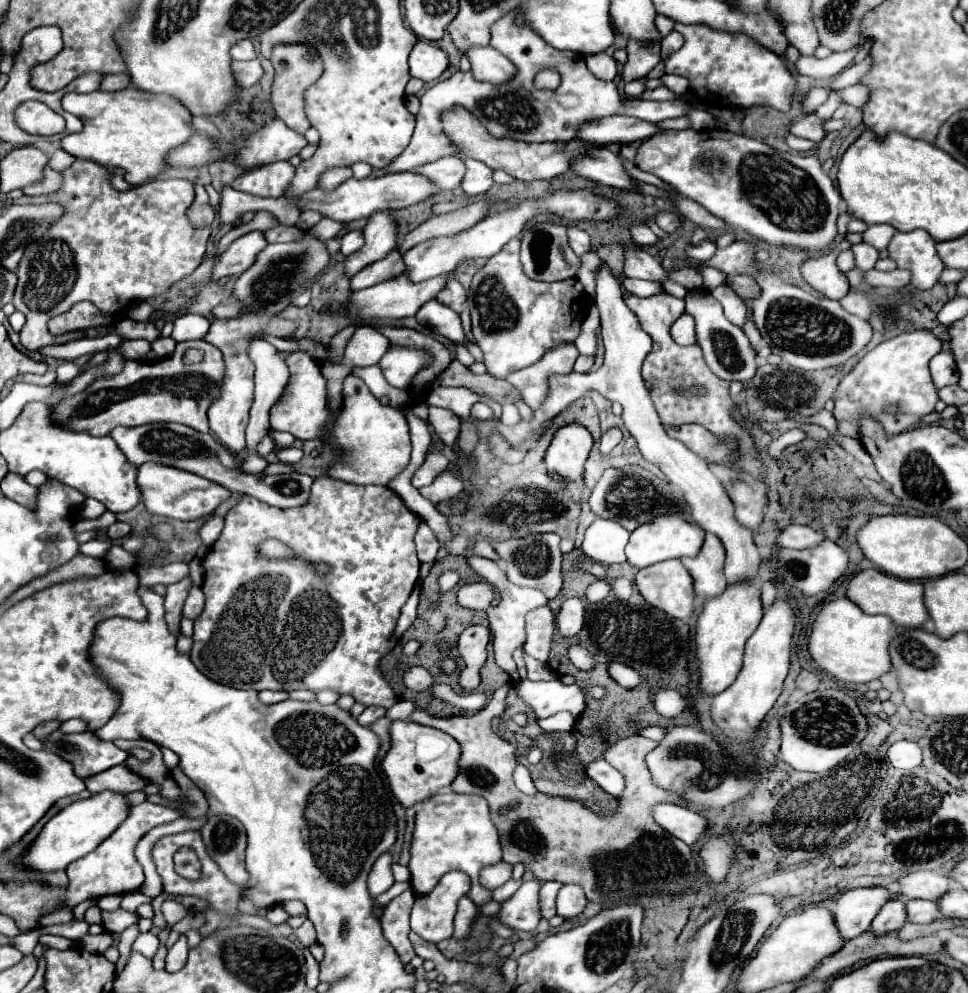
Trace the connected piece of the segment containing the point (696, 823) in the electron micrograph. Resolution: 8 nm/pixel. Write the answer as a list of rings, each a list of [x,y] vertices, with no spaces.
[[[673,803],[655,805],[653,817],[663,829],[667,829],[673,837],[679,837],[687,845],[693,845],[701,837],[707,825],[705,817],[681,805],[673,805]]]

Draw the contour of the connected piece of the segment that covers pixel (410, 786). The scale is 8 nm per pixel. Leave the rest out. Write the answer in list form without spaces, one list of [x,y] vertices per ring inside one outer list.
[[[393,721],[389,727],[391,747],[381,759],[381,769],[389,781],[389,787],[397,801],[403,807],[411,807],[439,789],[451,785],[457,775],[457,759],[459,759],[459,743],[443,731],[433,727],[407,723],[407,721]]]

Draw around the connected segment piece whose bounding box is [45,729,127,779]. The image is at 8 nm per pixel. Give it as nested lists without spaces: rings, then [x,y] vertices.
[[[53,731],[45,745],[51,753],[73,763],[75,775],[79,779],[93,777],[95,773],[107,771],[127,759],[127,753],[115,747],[111,741],[103,741],[93,733],[61,733]]]

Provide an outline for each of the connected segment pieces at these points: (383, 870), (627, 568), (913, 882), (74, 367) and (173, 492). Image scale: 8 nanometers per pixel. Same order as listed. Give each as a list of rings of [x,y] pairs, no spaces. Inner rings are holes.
[[[383,853],[383,855],[375,861],[375,865],[373,865],[373,869],[371,869],[371,873],[368,875],[367,884],[373,898],[383,893],[388,889],[390,884],[392,885],[394,883],[391,861],[393,861],[393,859],[391,859],[391,853]]]
[[[623,563],[623,565],[613,565],[613,567],[607,567],[609,569],[609,575],[611,577],[633,577],[633,573],[637,571],[633,565],[629,563]]]
[[[919,871],[897,879],[895,887],[907,899],[939,901],[939,897],[949,889],[949,879],[935,871]]]
[[[69,361],[69,363],[63,363],[63,365],[59,365],[59,369],[57,369],[57,379],[59,381],[71,381],[71,379],[75,379],[79,373],[81,373],[81,365],[77,365],[77,363],[73,363],[73,361]]]
[[[147,463],[147,465],[139,467],[137,485],[141,489],[143,503],[149,513],[179,519],[179,521],[201,519],[201,517],[213,513],[231,495],[231,491],[227,491],[221,485],[215,485],[213,481],[207,481],[205,477],[187,473],[183,469],[175,469],[169,465],[155,465],[155,463]]]

